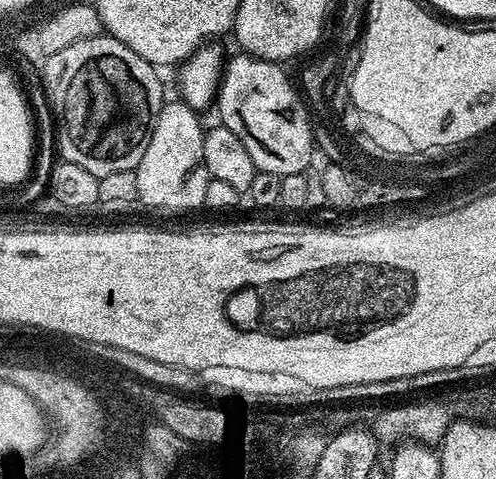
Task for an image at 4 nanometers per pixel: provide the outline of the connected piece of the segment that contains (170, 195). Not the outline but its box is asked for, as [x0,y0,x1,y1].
[136,101,210,210]

